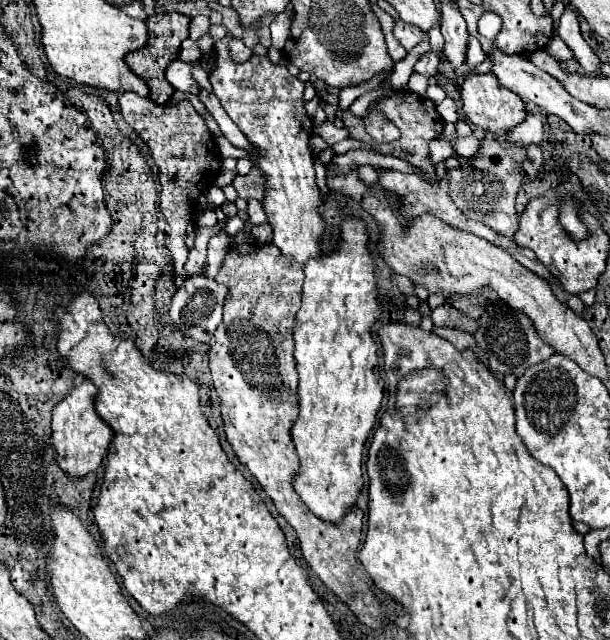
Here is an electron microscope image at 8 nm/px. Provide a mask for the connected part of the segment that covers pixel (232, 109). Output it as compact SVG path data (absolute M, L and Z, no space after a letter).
M229 38L215 44L217 70L209 74L209 80L213 84L213 94L219 98L229 118L259 148L259 158L255 164L267 174L263 208L273 224L273 244L281 248L285 258L293 258L297 262L319 258L325 222L319 214L321 192L315 184L313 154L307 144L313 130L313 120L303 108L305 84L291 76L287 68L273 66L267 56L251 56L247 64L233 66L233 62L229 62L227 44Z

